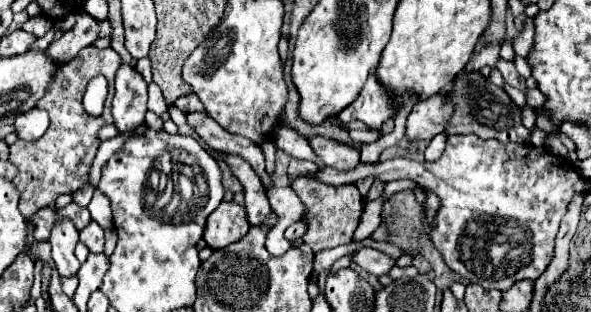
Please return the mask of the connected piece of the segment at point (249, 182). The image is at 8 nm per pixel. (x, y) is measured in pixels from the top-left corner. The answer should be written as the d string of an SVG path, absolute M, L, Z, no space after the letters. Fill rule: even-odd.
M219 152L219 158L223 158L227 164L237 164L235 176L245 188L245 210L251 226L263 224L263 220L273 212L267 200L267 192L259 180L259 176L253 172L253 168L237 154L225 154Z

